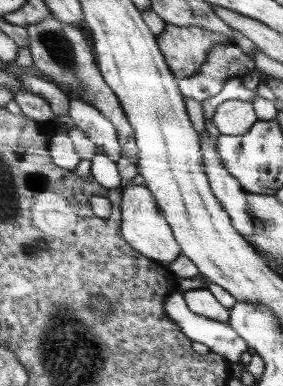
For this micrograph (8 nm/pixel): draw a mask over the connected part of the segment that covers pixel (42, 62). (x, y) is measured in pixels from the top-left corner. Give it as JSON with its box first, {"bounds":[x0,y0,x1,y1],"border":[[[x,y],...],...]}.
{"bounds":[26,17,139,165],"border":[[[48,17],[43,19],[40,23],[26,26],[28,33],[28,49],[32,52],[32,60],[34,66],[42,72],[46,77],[50,77],[51,81],[54,81],[56,85],[62,88],[69,95],[70,99],[76,97],[87,104],[92,104],[106,119],[112,122],[112,125],[116,128],[119,144],[122,148],[122,155],[128,158],[130,163],[138,165],[139,155],[137,148],[136,132],[133,130],[133,126],[129,123],[128,114],[121,106],[120,100],[117,98],[117,94],[113,92],[103,80],[100,69],[96,65],[96,58],[92,55],[92,49],[88,46],[84,35],[82,34],[81,27],[78,25],[70,25],[67,23],[59,22],[56,18]]]}

